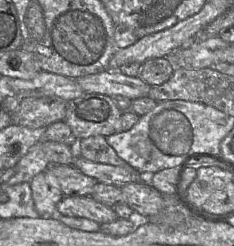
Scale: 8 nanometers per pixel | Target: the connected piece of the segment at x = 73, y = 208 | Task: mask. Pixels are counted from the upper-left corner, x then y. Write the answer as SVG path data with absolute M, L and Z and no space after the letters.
M64 196L57 212L67 217L82 217L99 225L114 222L118 216L112 207L97 202L91 196Z

